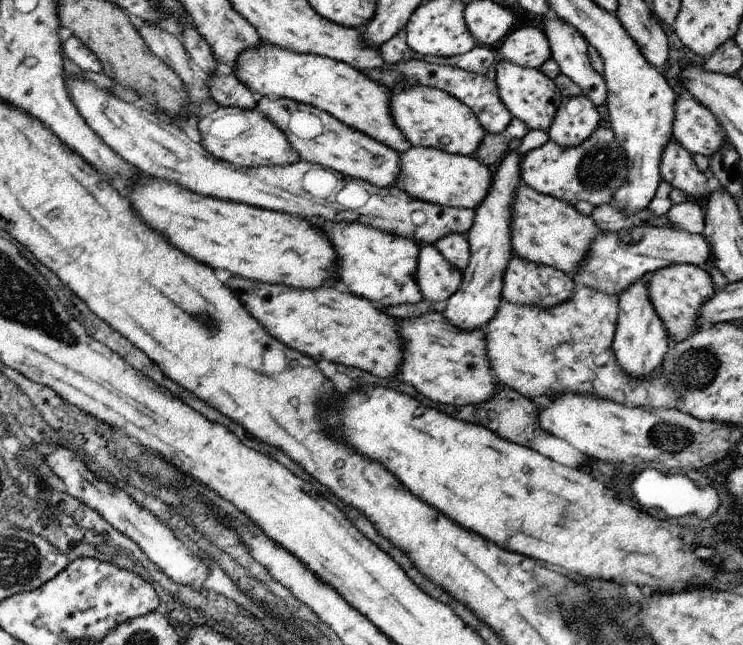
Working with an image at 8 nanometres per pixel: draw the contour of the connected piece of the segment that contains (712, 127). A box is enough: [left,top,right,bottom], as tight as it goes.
[673,98,727,157]

